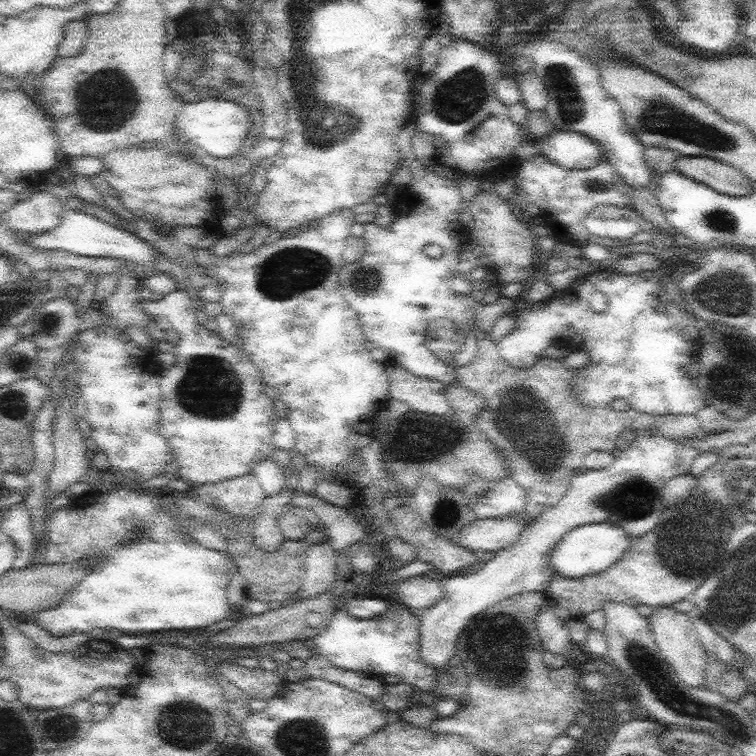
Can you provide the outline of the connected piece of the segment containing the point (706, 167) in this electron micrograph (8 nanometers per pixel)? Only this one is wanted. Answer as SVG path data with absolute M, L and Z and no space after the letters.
M688 156L676 160L673 170L725 195L746 196L752 193L750 179L741 170L720 160L706 156Z

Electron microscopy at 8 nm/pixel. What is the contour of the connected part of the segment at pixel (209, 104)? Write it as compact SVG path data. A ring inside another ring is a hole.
M205 98L197 102L186 102L177 112L175 131L186 140L190 138L190 146L202 154L212 155L218 159L228 159L240 155L244 138L252 129L252 117L248 109L232 100Z

